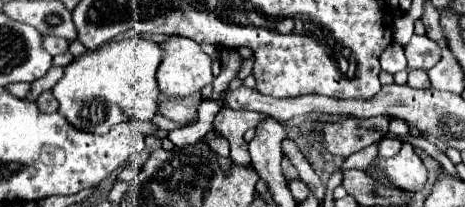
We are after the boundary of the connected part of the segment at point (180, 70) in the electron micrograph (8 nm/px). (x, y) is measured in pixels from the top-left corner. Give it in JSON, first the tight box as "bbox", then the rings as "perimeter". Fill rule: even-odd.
{"bbox":[158,37,212,97],"perimeter":[[[170,37],[160,43],[162,47],[162,63],[158,65],[158,89],[166,97],[186,97],[196,91],[200,91],[204,85],[212,83],[212,61],[210,57],[200,49],[198,43],[186,37]]]}

